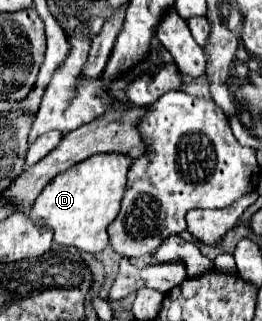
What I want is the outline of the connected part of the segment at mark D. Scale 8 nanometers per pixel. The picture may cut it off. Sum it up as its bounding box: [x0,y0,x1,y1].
[30,153,132,253]

